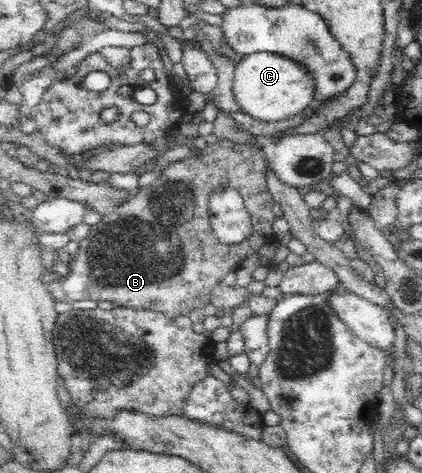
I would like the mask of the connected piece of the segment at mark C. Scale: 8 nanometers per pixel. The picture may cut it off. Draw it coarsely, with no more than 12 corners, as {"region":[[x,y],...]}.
{"region":[[272,52],[243,56],[232,92],[266,122],[315,102],[312,73]]}

